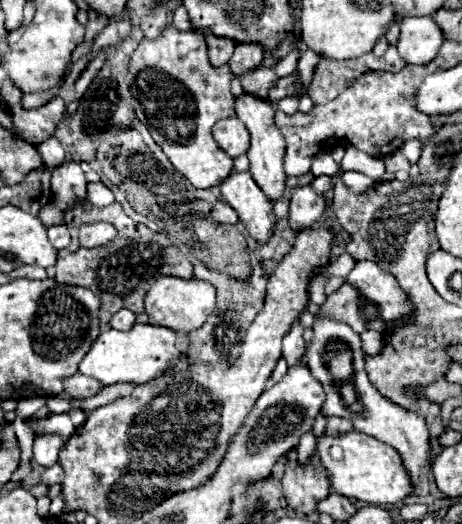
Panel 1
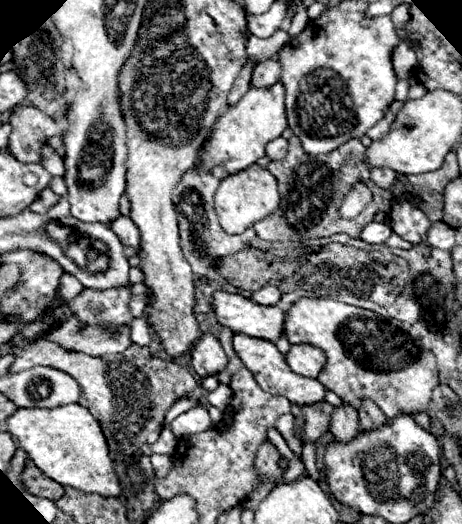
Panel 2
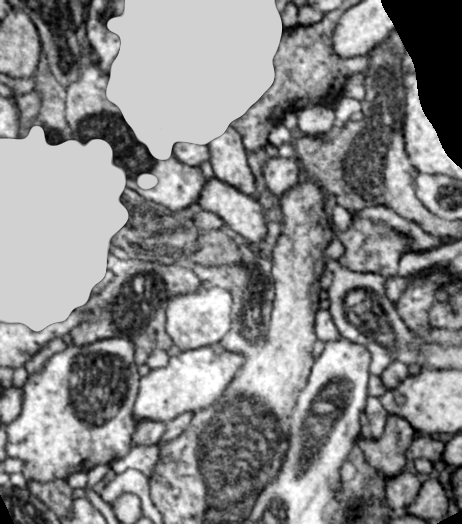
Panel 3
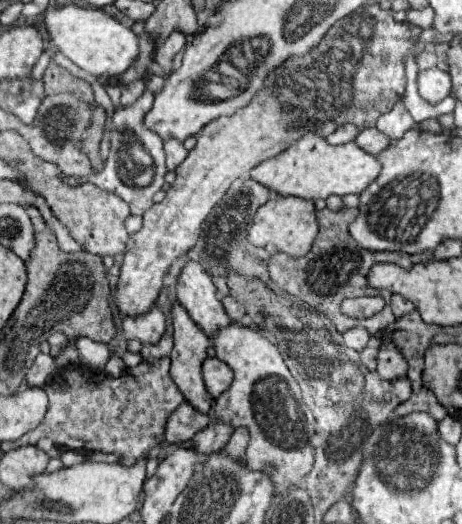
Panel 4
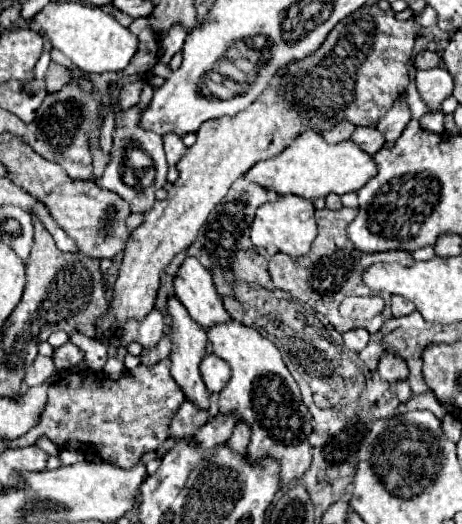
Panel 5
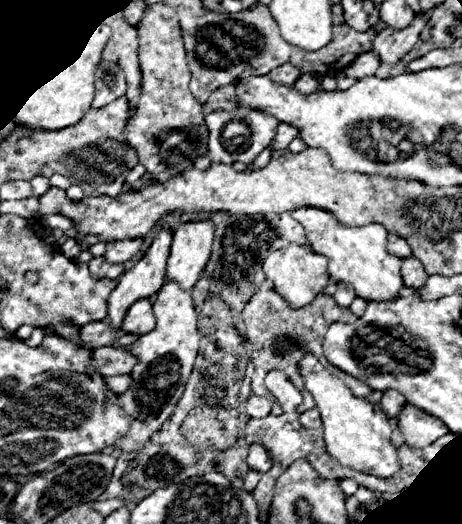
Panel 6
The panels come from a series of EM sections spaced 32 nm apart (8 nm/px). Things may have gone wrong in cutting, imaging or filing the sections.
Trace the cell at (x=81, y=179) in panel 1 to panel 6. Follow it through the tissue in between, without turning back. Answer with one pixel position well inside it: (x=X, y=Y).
(x=258, y=457)

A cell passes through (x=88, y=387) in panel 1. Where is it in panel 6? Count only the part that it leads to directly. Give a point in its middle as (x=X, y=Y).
(x=413, y=273)

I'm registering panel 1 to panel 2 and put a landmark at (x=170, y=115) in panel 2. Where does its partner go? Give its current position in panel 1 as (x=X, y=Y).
(x=186, y=415)

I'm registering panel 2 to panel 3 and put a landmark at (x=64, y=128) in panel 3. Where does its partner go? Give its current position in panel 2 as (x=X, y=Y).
(x=429, y=343)

